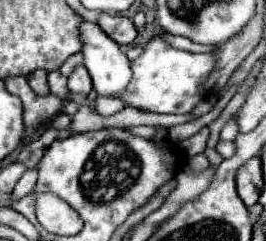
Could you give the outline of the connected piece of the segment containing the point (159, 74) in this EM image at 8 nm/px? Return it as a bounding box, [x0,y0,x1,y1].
[117,37,215,113]

